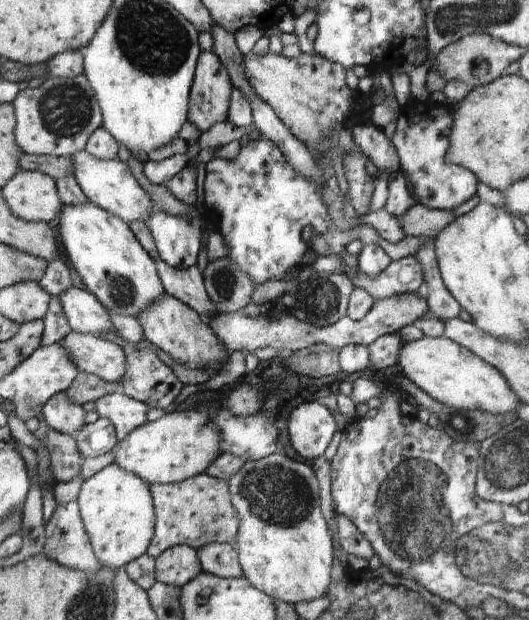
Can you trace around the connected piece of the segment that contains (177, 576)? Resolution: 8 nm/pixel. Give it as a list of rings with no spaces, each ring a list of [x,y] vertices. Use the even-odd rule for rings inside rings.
[[[189,545],[172,546],[156,558],[155,578],[167,585],[181,588],[202,571],[198,553]]]

